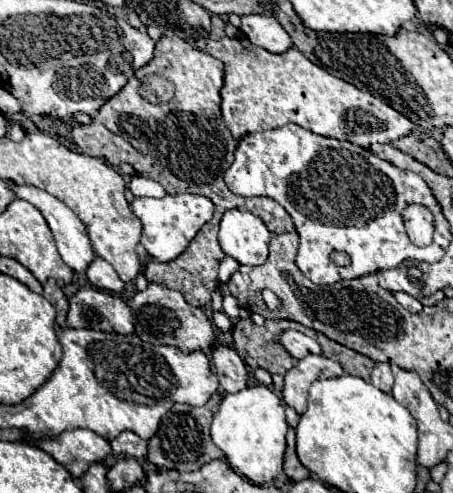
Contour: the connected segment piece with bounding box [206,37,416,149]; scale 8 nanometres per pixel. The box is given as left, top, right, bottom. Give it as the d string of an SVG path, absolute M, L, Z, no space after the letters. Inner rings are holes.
M208 39L206 51L224 63L222 119L234 139L254 131L296 123L316 135L350 141L368 149L372 143L392 143L414 131L414 123L388 103L346 83L308 61L296 47L276 55L252 47L246 39Z

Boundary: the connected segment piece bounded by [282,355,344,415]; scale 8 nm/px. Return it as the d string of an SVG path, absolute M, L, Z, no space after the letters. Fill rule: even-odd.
M306 355L298 365L294 365L286 375L284 375L284 387L282 387L282 399L288 407L296 409L296 413L306 411L306 401L308 401L308 389L312 381L316 379L326 379L326 377L338 377L342 375L340 363L326 359L322 355Z

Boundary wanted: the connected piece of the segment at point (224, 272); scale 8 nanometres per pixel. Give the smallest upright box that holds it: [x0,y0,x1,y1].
[220,257,240,283]

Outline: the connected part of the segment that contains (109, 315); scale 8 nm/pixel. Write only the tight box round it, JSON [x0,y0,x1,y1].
[68,289,132,333]

